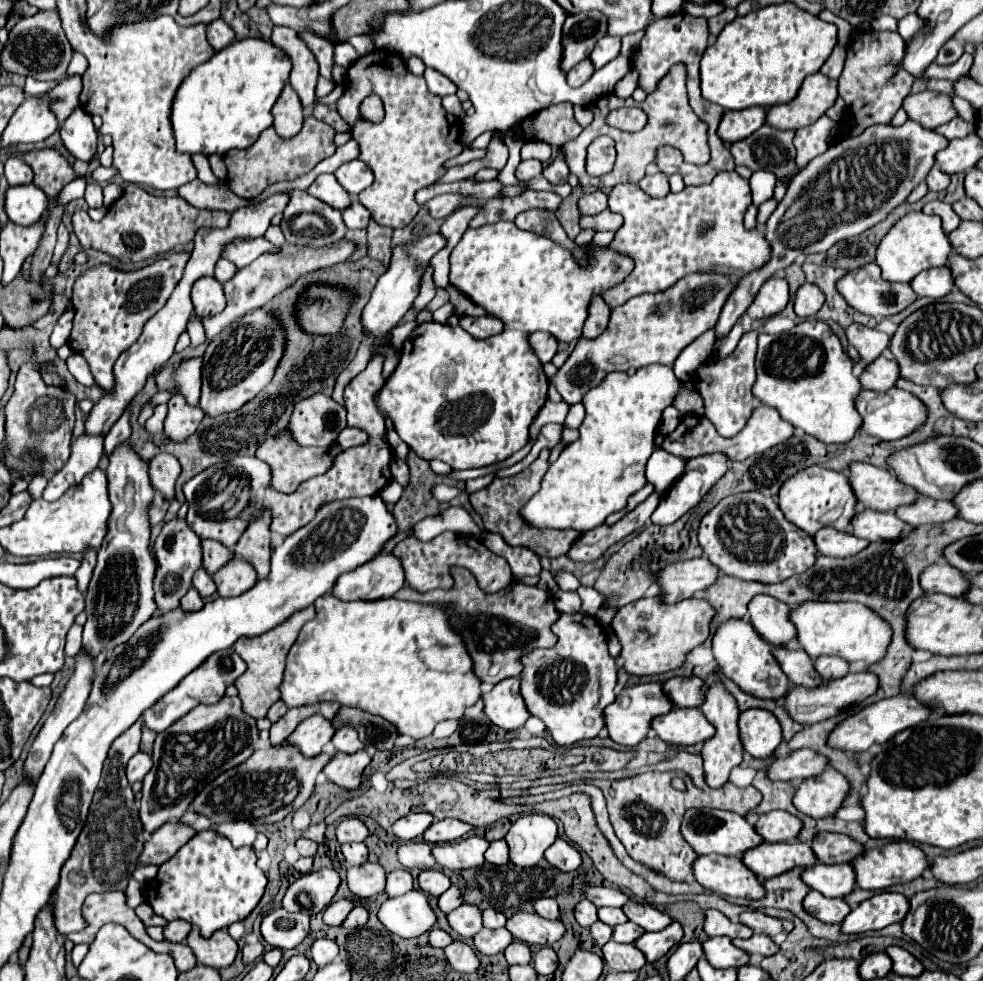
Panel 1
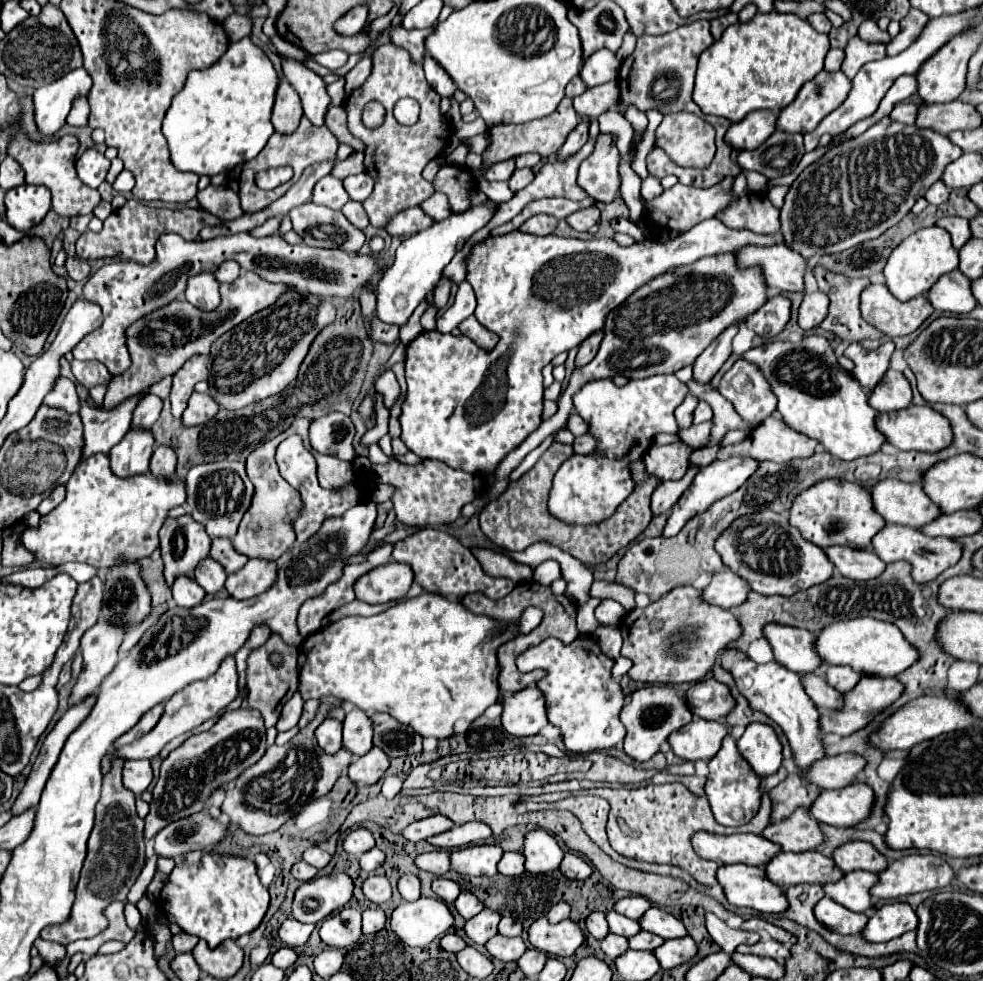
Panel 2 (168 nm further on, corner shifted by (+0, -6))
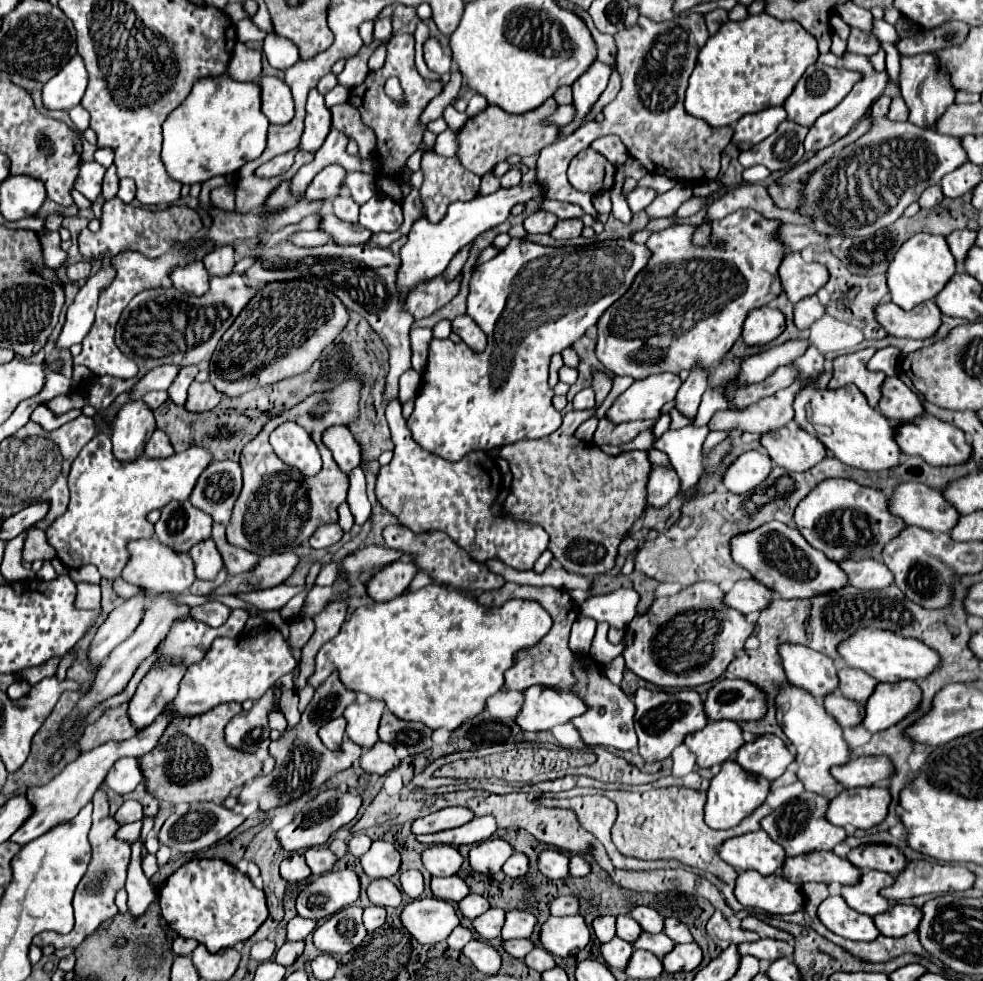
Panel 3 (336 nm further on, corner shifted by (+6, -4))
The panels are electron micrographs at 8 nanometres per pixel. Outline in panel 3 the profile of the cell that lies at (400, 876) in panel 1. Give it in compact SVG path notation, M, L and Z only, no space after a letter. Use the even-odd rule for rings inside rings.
M419 870L401 872L401 886L409 898L419 898L423 894L423 874Z

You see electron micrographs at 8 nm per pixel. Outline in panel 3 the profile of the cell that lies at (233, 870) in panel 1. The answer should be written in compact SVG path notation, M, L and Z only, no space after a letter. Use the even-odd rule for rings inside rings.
M193 858L185 862L169 876L169 882L163 884L159 904L161 916L173 932L181 938L195 938L199 944L205 944L209 952L219 952L249 940L267 920L263 890L255 888L243 872L223 860Z

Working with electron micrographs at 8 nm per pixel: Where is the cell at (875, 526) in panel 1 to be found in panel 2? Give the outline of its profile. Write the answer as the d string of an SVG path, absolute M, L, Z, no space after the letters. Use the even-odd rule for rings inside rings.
M885 524L885 528L879 530L871 538L871 546L883 562L897 562L897 560L911 562L913 578L919 584L925 584L925 582L937 578L943 570L957 564L957 560L961 558L959 542L955 542L951 538L929 538L929 536L921 534L917 528L909 528L909 526L901 526L901 524Z

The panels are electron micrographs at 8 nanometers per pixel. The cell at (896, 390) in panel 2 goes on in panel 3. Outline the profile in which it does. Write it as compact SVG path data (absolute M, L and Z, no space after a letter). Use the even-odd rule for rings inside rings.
M887 378L885 380L879 410L895 426L913 422L915 418L925 414L925 408L919 402L919 396L913 390L909 390L899 378Z

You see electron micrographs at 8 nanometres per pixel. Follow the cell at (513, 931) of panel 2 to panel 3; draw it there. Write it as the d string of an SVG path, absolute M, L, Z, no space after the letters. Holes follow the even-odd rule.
M511 910L507 912L507 920L501 932L503 940L513 938L529 938L533 934L533 928L537 924L537 918L527 910Z

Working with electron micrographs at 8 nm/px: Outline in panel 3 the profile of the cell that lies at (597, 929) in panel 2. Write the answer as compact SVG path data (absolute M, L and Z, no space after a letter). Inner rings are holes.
M599 916L597 920L593 920L593 930L601 944L613 940L617 936L615 934L615 916Z

